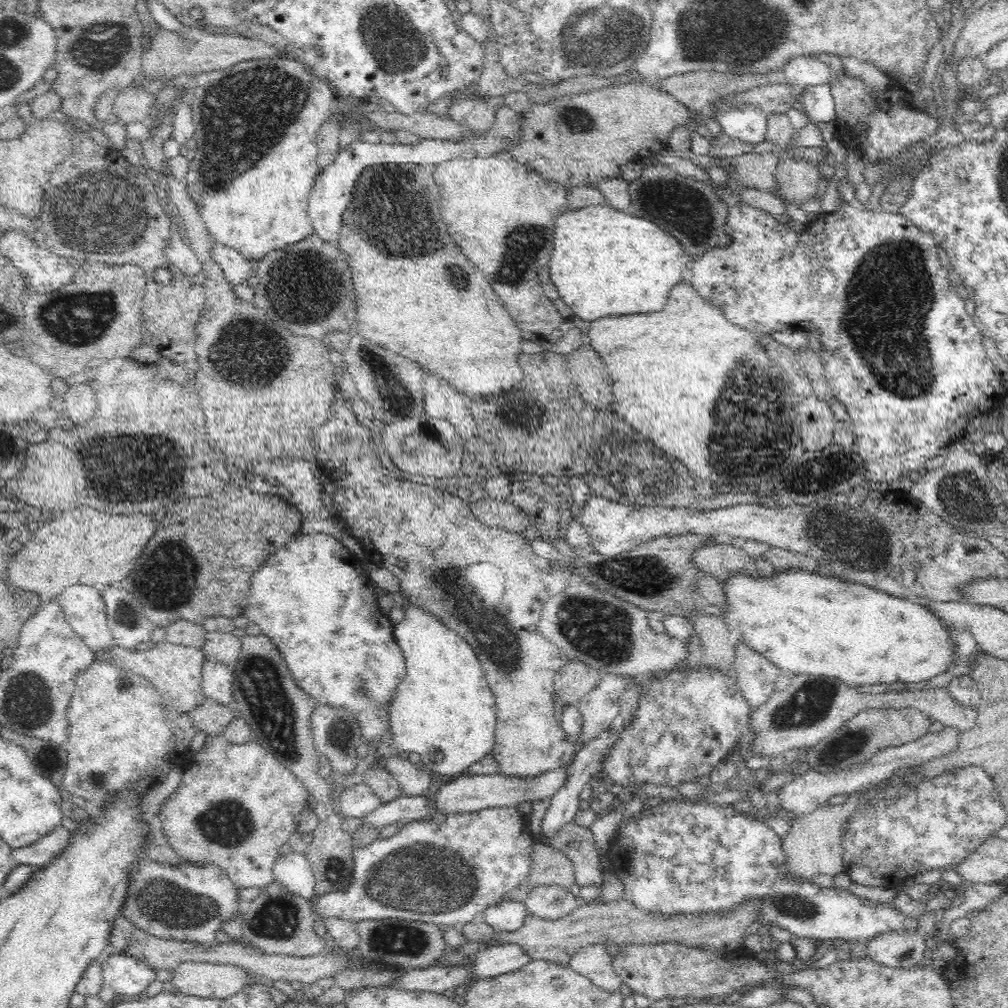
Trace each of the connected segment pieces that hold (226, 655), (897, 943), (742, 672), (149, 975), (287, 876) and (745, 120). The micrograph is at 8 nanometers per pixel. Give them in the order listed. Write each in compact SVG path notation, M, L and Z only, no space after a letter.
M207 632L202 651L206 658L222 664L236 662L242 650L240 633Z
M892 930L867 944L867 957L890 968L914 968L924 958L924 934L918 930Z
M736 640L732 674L742 696L755 709L776 690L780 669L753 648Z
M109 951L100 961L103 983L118 996L143 997L146 988L154 982L154 969L142 958L125 951Z
M304 853L279 854L273 871L275 881L283 884L289 892L307 900L316 897L316 878Z
M756 105L716 107L714 111L714 119L728 136L754 145L765 140L767 114Z

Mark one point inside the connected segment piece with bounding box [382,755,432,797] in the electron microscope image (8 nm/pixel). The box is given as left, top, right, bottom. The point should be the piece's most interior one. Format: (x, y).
(413, 781)

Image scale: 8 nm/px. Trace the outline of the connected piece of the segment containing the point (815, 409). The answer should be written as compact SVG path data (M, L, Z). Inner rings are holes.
M816 394L798 404L798 416L802 426L802 446L806 450L822 450L834 442L834 433L839 424L834 424L836 418L831 406L817 398Z

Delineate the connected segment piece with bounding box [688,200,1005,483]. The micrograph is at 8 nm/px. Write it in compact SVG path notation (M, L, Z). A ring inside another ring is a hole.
M841 200L840 208L836 212L814 218L810 224L813 226L814 232L820 236L816 236L816 240L804 240L804 232L802 232L800 242L798 242L798 236L794 236L796 244L790 246L790 250L782 254L782 219L748 203L737 203L728 208L728 218L724 224L724 231L730 235L731 242L726 246L716 246L716 248L700 254L695 259L688 278L705 301L720 307L724 317L733 325L745 328L751 333L771 334L772 332L787 330L808 331L807 329L810 328L811 324L820 330L823 347L820 357L824 368L826 368L825 377L828 378L832 392L836 394L836 400L842 402L844 408L852 416L852 424L849 424L849 428L856 437L852 449L866 460L866 482L891 483L898 478L908 476L912 471L918 471L920 468L925 469L926 462L930 458L934 458L934 456L938 456L948 449L944 448L948 442L956 442L966 434L970 420L984 416L984 414L990 414L1005 398L1005 396L996 396L998 388L1002 388L1000 376L994 371L994 366L982 345L984 334L975 325L973 317L966 313L964 299L960 298L958 293L954 291L954 287L948 279L947 270L942 267L938 255L941 246L940 243L936 242L936 237L932 235L932 232L920 229L900 212L886 212L884 210L877 212L877 210L854 207L844 200ZM798 246L804 246L802 254L798 254ZM806 248L814 250L814 256L806 256Z

